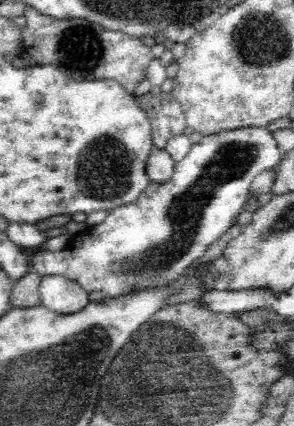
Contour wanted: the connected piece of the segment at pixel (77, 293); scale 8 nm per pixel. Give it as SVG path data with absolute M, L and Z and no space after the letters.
M57 275L41 276L39 294L42 306L63 315L83 310L90 303L89 293L78 282Z

